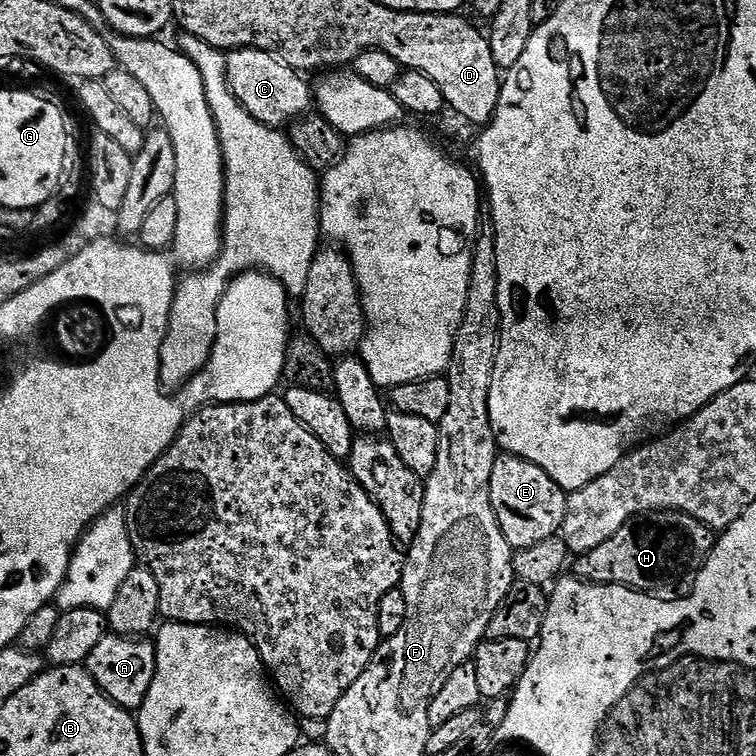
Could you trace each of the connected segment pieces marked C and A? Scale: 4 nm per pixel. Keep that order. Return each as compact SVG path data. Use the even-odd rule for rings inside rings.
M234 48L227 53L227 58L226 76L230 90L234 90L234 98L238 98L245 110L258 118L258 122L269 124L271 128L283 129L313 107L314 92L310 84L304 81L307 79L275 52L263 52L257 48Z
M109 634L94 646L90 658L86 658L83 667L87 668L90 678L106 696L119 708L127 708L129 712L139 713L146 702L146 694L150 694L150 686L156 673L156 646L151 639L135 636L118 636Z

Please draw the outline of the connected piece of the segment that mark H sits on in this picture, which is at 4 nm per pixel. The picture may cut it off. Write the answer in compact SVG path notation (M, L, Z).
M645 512L643 516L635 516L626 522L626 526L622 526L618 534L606 538L602 546L594 546L594 550L577 555L574 560L575 575L590 584L621 584L635 588L637 592L656 594L661 591L659 588L664 588L667 584L676 584L679 580L695 581L696 575L710 558L717 539L713 528L698 522L698 518L685 512Z

